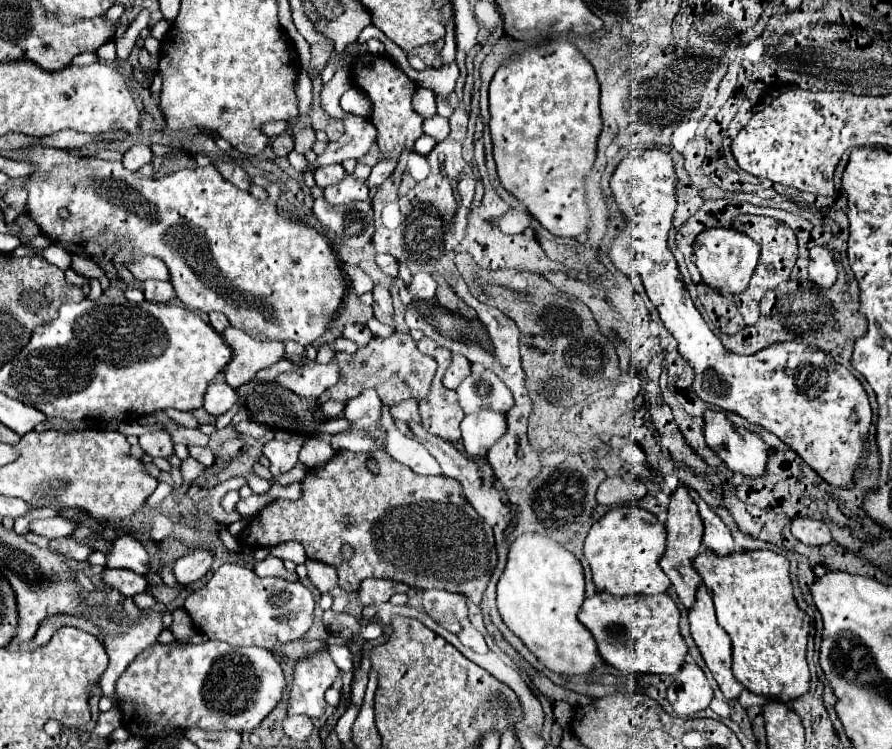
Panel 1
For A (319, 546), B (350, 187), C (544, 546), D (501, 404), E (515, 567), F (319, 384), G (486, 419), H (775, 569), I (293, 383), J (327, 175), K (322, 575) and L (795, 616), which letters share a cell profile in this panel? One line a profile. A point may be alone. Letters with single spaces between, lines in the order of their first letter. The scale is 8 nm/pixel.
A
B
C E
D
F I
G
H L
J
K

